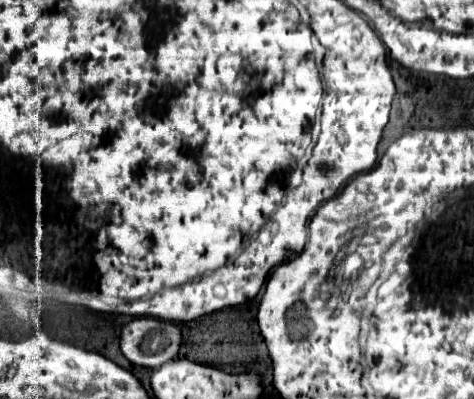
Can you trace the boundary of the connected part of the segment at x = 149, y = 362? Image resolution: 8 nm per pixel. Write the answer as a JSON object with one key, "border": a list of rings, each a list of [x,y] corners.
{"border":[[[137,318],[123,328],[121,350],[127,360],[145,368],[159,368],[173,360],[183,344],[181,330],[165,320]]]}

